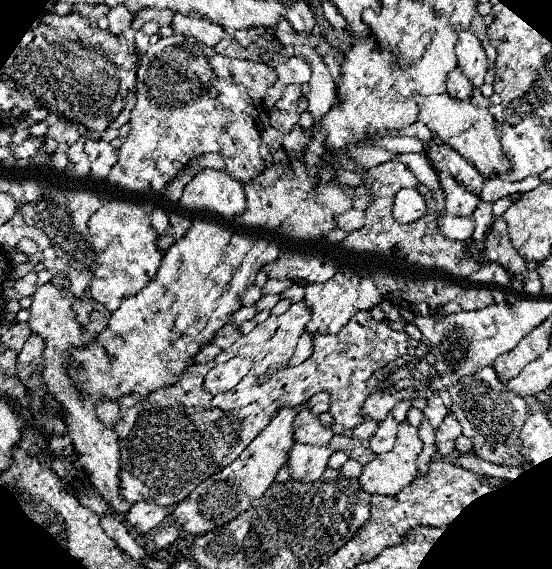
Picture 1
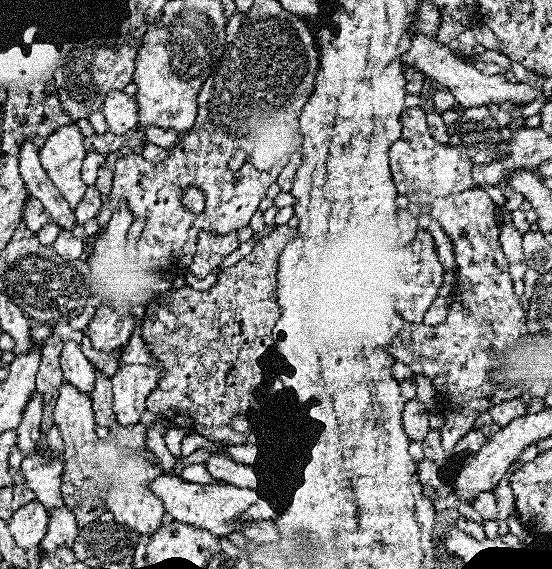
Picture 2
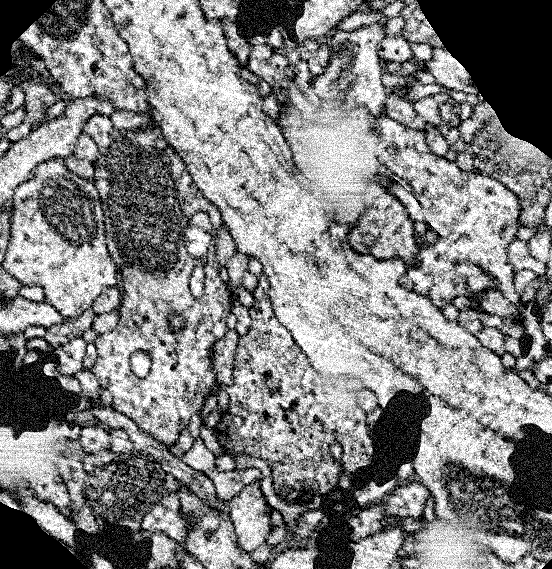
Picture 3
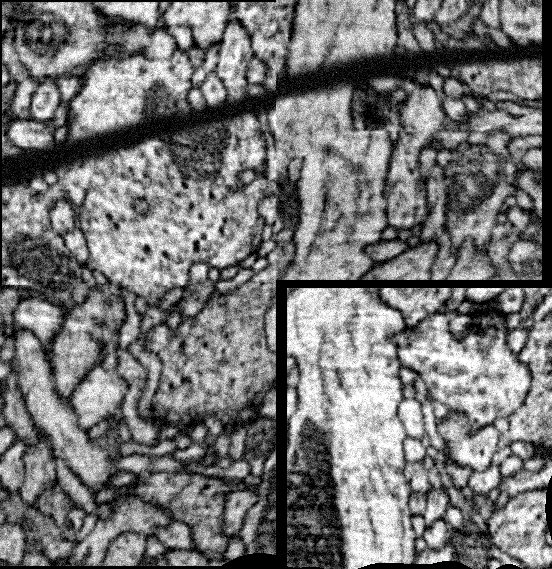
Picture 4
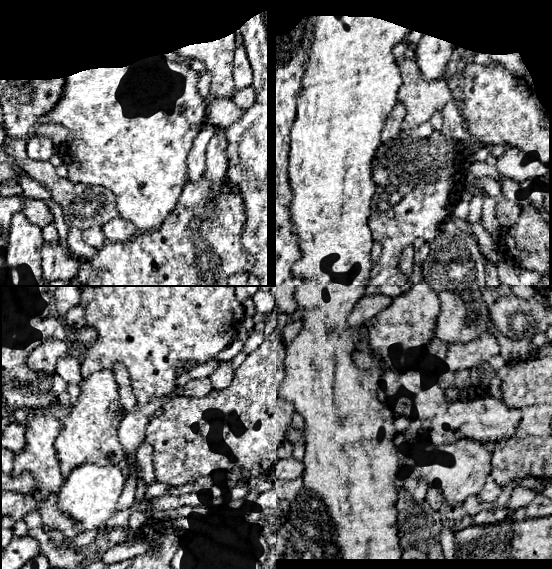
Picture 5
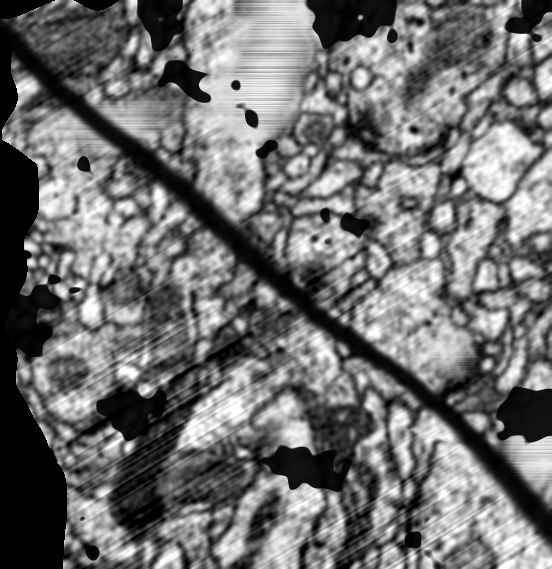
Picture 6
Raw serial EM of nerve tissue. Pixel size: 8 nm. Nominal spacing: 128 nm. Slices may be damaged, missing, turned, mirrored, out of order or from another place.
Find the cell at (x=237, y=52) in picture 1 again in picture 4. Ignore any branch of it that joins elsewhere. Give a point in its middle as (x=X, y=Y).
(x=459, y=477)

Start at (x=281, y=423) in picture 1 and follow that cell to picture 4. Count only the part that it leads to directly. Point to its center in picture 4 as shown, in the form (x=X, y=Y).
(x=132, y=110)

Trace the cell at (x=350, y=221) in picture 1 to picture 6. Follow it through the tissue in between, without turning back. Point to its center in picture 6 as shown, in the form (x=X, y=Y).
(x=296, y=164)

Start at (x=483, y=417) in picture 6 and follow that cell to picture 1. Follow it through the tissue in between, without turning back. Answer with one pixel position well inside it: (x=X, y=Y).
(x=321, y=404)

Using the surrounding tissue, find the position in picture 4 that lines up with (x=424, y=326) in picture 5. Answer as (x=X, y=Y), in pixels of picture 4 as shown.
(x=424, y=273)

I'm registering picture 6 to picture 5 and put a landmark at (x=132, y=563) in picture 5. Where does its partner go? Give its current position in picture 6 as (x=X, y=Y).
(x=453, y=87)

